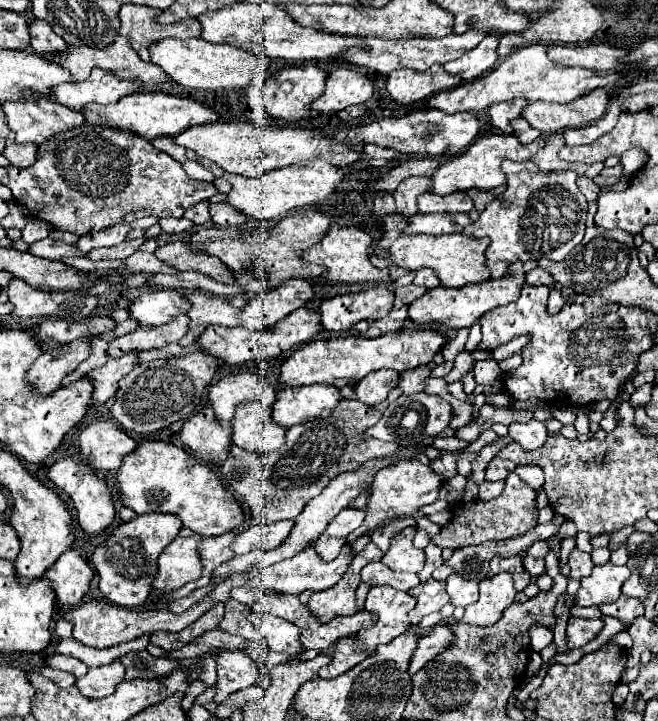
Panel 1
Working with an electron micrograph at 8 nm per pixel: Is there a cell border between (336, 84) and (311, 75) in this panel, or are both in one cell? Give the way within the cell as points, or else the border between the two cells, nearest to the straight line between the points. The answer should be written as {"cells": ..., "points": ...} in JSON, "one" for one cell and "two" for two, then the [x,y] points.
{"cells":"two","points":[[312,112],[311,104],[313,100],[319,98],[325,91],[328,70]]}

